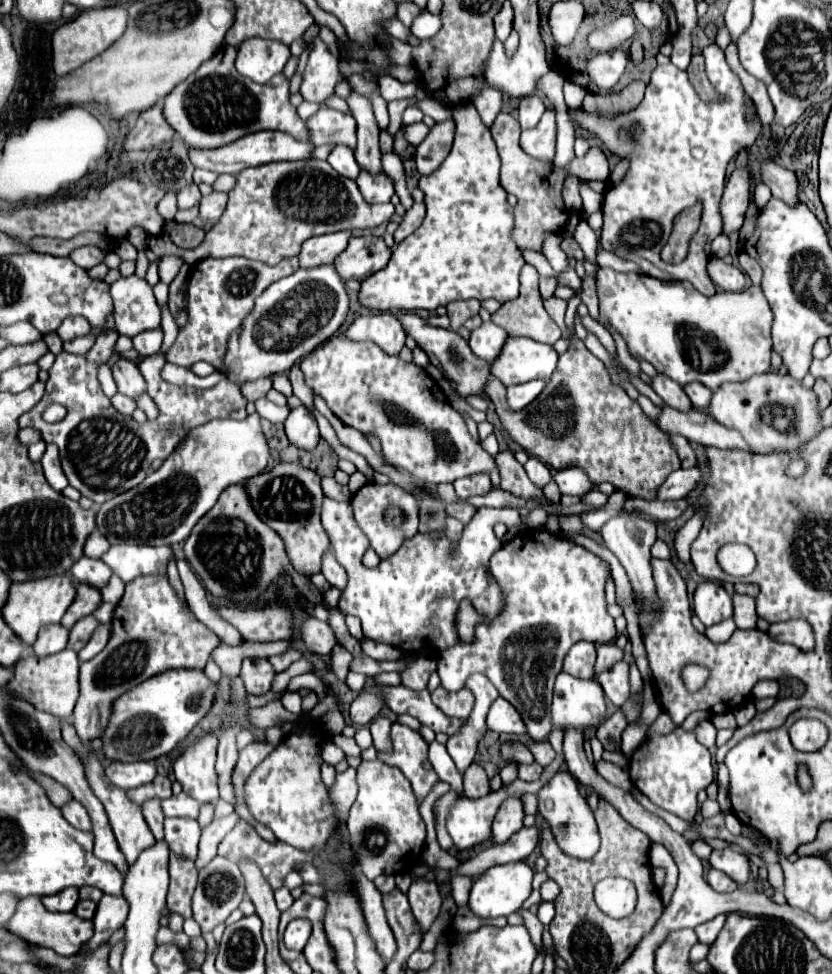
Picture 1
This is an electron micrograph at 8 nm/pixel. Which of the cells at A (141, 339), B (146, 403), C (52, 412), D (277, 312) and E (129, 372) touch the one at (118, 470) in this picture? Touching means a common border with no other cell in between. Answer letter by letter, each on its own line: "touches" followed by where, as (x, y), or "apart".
A: touches (149, 356)
B: touches (156, 405)
C: touches (53, 403)
D: touches (232, 380)
E: touches (142, 375)

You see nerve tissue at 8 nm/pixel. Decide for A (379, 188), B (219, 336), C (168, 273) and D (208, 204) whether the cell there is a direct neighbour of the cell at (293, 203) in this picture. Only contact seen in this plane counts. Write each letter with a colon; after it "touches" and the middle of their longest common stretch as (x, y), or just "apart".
A: touches (363, 197)
B: touches (245, 258)
C: touches (174, 254)
D: touches (223, 211)

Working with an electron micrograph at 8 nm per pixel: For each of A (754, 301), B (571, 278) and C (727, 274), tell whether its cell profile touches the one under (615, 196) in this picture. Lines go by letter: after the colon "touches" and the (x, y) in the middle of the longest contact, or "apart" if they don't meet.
A: touches (680, 280)
B: apart
C: touches (709, 275)

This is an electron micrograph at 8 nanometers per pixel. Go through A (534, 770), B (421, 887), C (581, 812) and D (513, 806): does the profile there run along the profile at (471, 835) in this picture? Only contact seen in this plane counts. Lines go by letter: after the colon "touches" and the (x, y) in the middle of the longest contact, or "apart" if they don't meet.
A: touches (531, 781)
B: apart
C: touches (549, 779)
D: touches (496, 814)

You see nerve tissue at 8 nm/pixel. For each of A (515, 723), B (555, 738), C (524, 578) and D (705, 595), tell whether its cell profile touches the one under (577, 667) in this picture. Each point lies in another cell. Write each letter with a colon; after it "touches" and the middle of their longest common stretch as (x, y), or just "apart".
A: apart
B: apart
C: touches (574, 644)
D: apart

